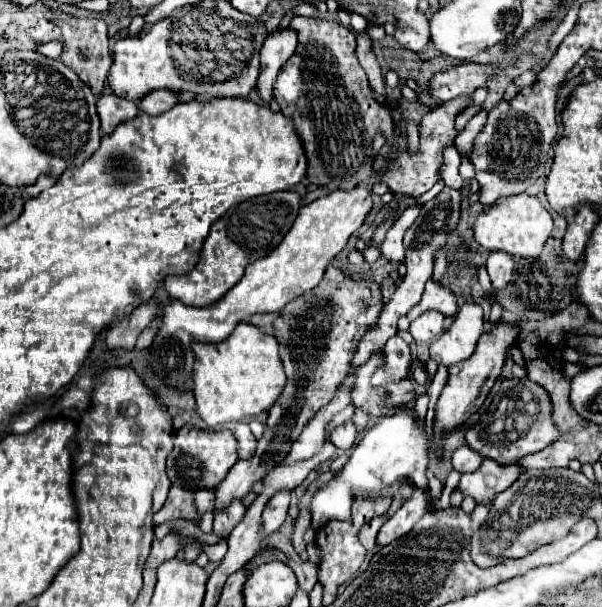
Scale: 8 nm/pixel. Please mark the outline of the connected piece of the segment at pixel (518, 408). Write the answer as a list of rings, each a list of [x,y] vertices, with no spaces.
[[[504,378],[500,390],[494,394],[488,410],[478,418],[474,426],[466,430],[466,444],[482,458],[492,458],[502,466],[518,462],[526,454],[534,454],[556,440],[556,426],[550,418],[550,398],[542,386],[528,378]]]

